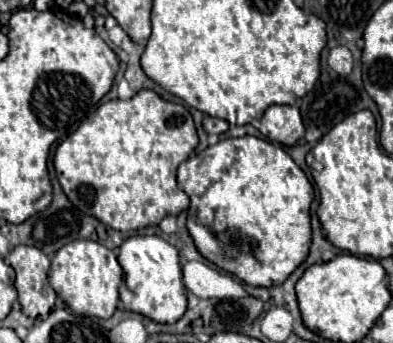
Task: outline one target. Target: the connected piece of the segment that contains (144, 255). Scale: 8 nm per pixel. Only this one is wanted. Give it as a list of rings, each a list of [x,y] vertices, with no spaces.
[[[131,236],[119,246],[117,260],[125,272],[125,286],[119,290],[119,298],[127,310],[165,324],[173,324],[185,314],[187,296],[181,280],[179,252],[175,246],[159,236]]]

